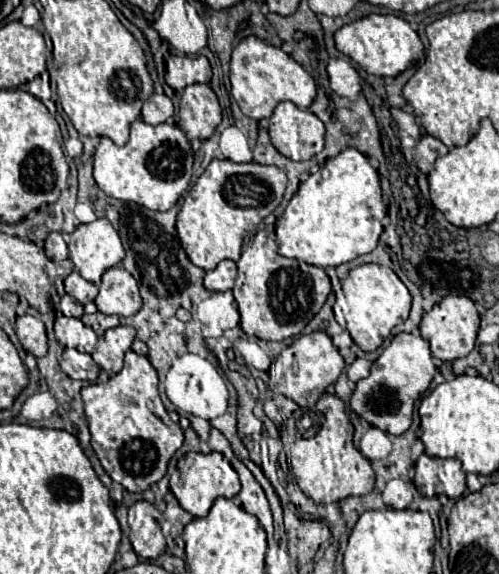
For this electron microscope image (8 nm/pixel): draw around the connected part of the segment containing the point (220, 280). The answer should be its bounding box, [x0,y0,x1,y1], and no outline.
[205,259,237,291]

